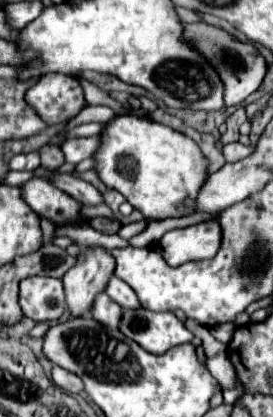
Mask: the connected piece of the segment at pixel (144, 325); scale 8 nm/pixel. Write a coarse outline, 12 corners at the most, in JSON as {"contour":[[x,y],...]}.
{"contour":[[126,309],[120,331],[154,355],[194,339],[174,313]]}

